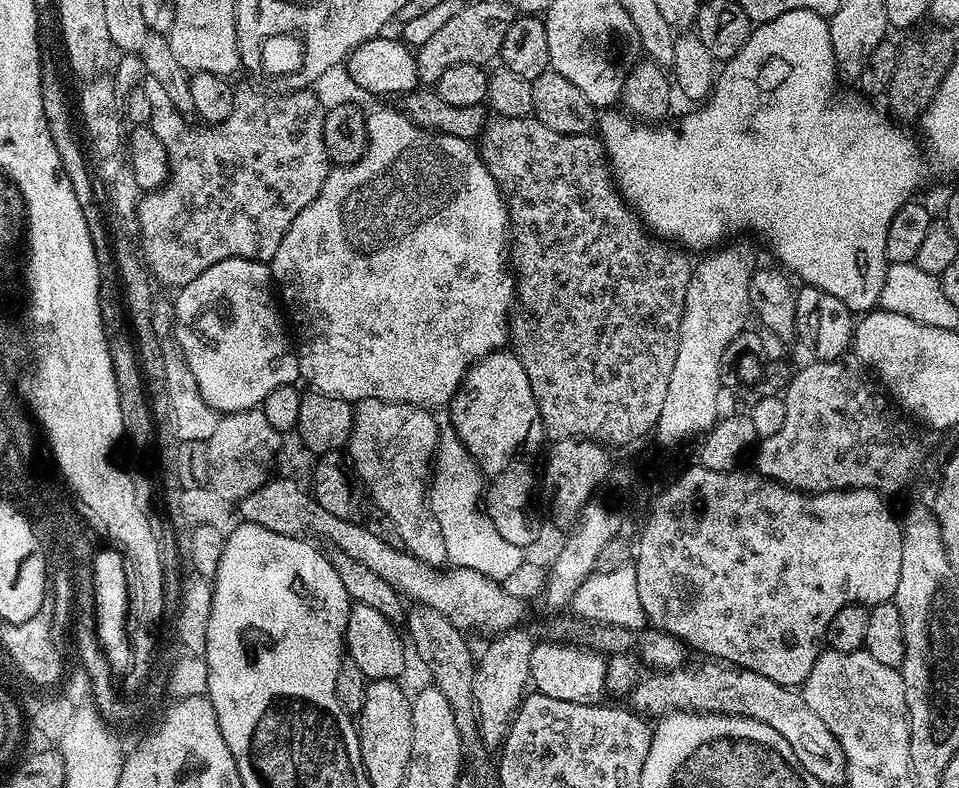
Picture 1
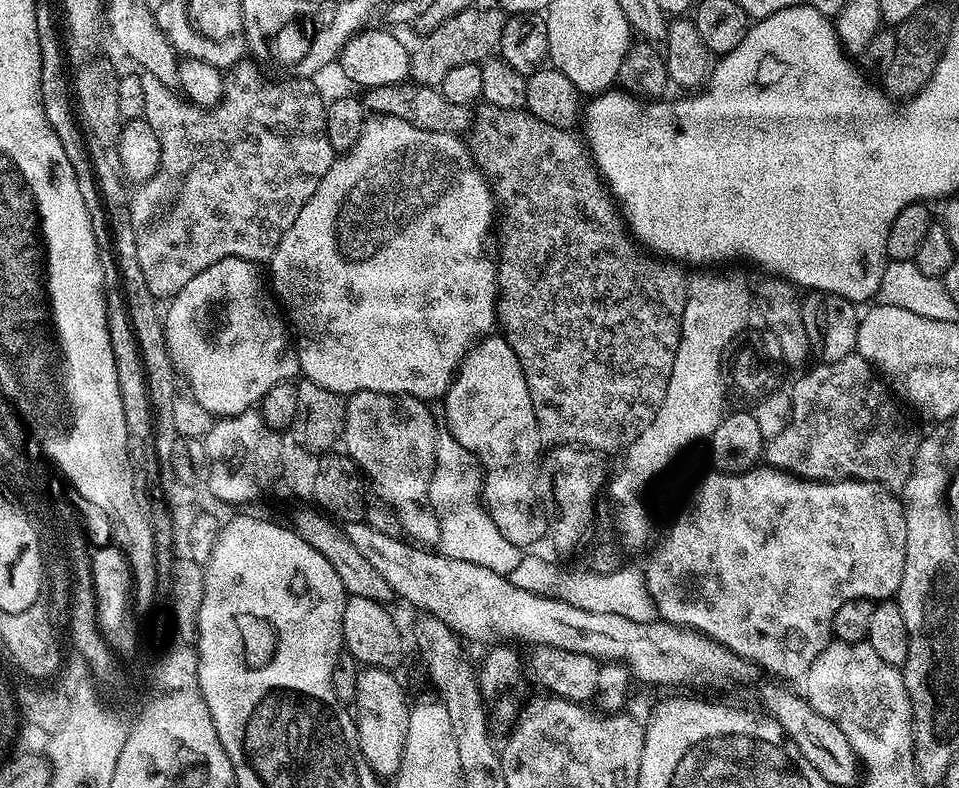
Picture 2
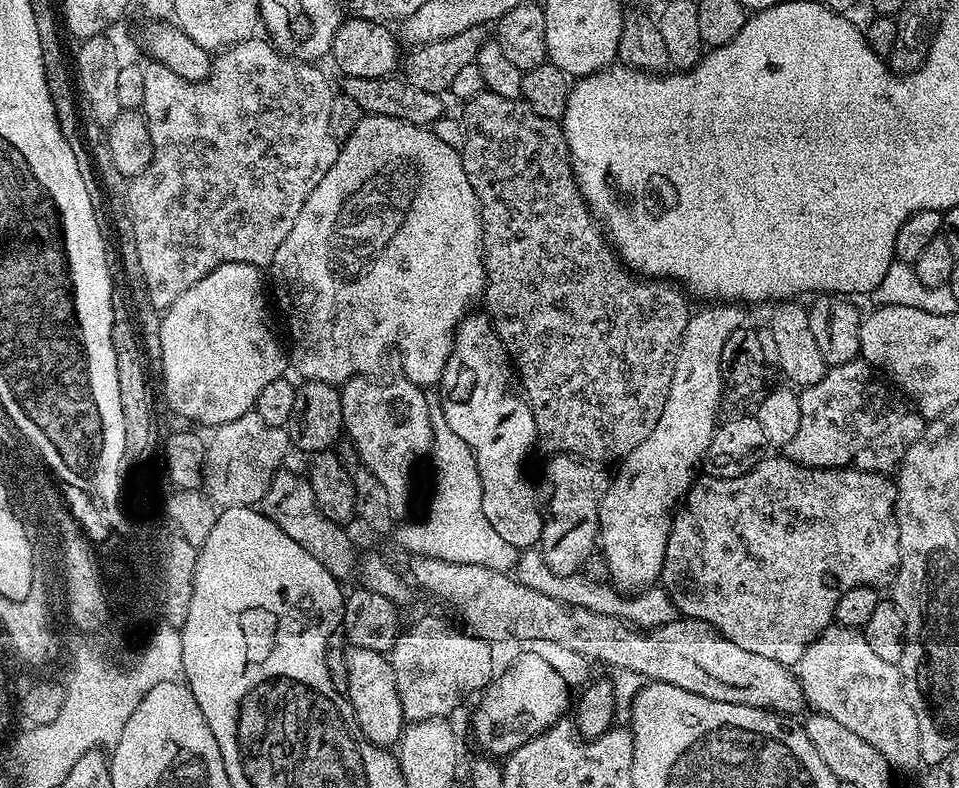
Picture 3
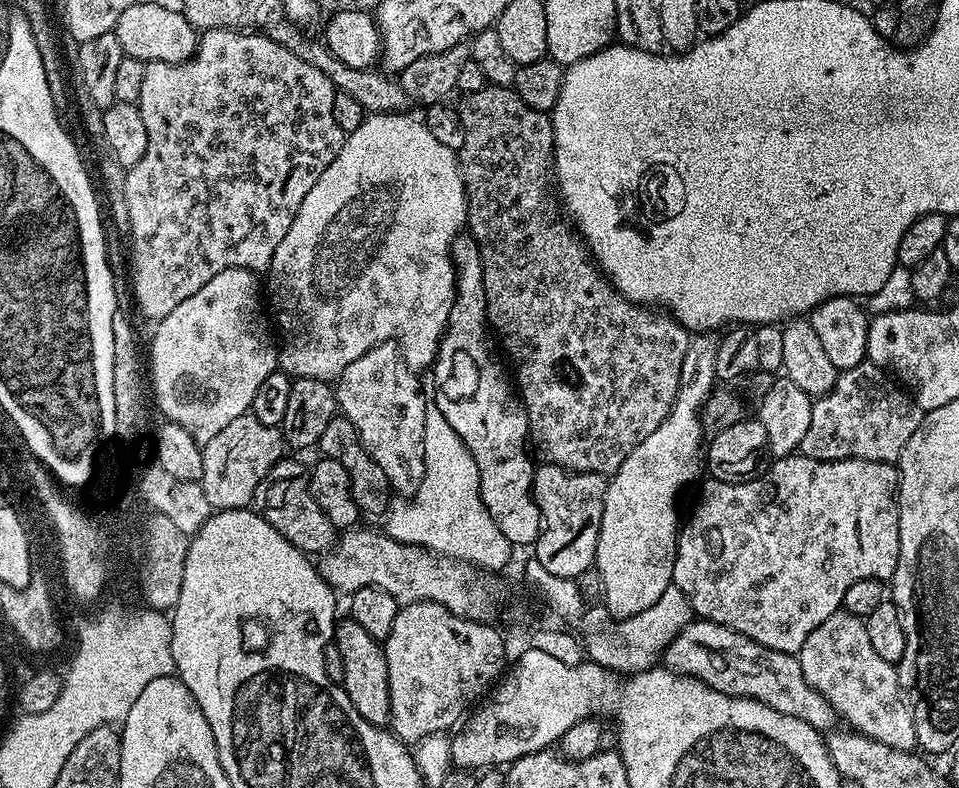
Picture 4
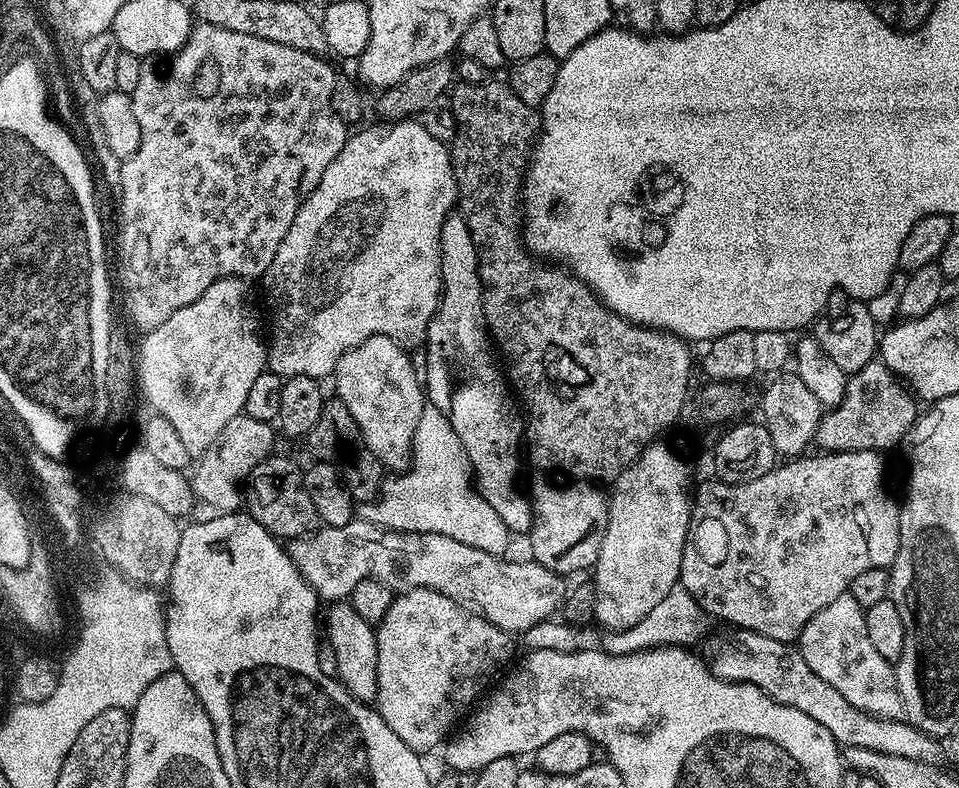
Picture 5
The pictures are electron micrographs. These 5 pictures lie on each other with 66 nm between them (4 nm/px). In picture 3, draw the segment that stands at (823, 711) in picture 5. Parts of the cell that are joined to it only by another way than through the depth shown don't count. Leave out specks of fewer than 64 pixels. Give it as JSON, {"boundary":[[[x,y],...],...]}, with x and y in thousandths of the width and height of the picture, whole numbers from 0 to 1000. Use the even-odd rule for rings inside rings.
{"boundary":[[[436,706],[429,713],[429,740],[435,747],[438,745],[440,750],[447,751],[453,760],[468,766],[475,775],[474,786],[493,807],[504,812],[568,812],[569,816],[581,817],[601,832],[627,838],[638,848],[664,853],[665,857],[673,858],[670,862],[676,865],[694,865],[699,871],[711,871],[711,876],[719,876],[719,881],[728,881],[732,886],[745,886],[745,891],[765,891],[774,896],[800,898],[810,906],[834,904],[840,898],[838,877],[831,854],[823,844],[807,840],[807,835],[798,835],[795,830],[782,830],[782,825],[774,825],[774,820],[761,815],[761,810],[754,807],[748,797],[742,797],[731,787],[706,784],[698,792],[691,792],[689,797],[664,799],[644,782],[619,779],[619,774],[582,764],[574,759],[574,754],[561,754],[561,749],[544,744],[544,739],[540,739],[537,730],[529,726],[516,726],[507,718],[465,713],[447,706]]]}

